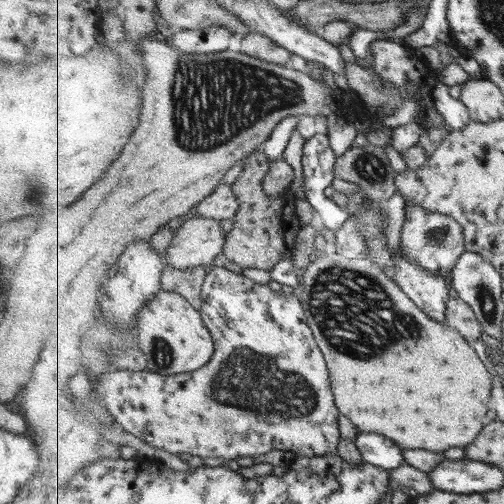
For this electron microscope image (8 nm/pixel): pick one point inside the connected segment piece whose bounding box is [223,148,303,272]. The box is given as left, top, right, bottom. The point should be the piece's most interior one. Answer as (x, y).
(264, 230)

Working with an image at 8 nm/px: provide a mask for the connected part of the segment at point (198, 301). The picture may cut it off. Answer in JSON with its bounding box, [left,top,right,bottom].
[162,266,206,311]

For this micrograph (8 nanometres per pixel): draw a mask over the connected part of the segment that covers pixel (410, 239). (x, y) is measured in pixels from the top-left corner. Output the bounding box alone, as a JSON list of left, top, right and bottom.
[401,205,466,276]

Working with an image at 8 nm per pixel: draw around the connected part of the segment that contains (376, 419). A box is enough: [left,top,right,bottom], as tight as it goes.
[298,248,493,452]

